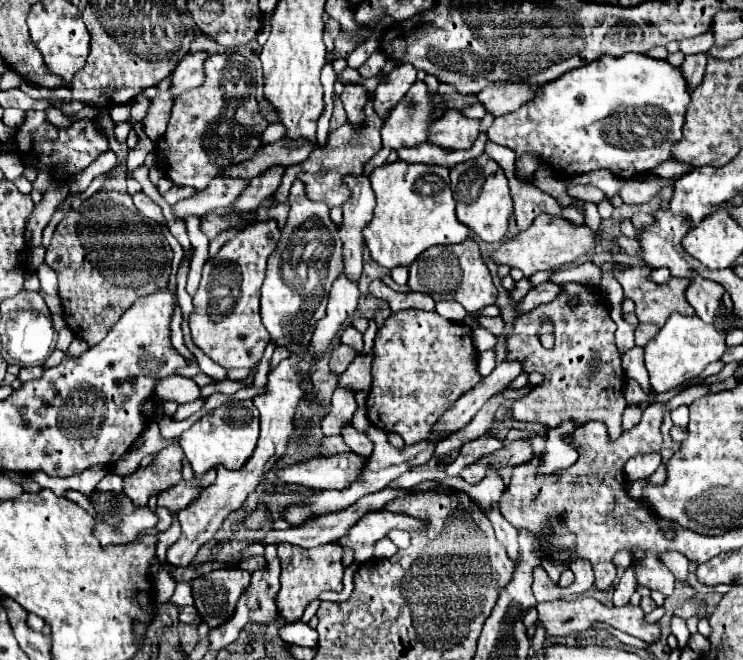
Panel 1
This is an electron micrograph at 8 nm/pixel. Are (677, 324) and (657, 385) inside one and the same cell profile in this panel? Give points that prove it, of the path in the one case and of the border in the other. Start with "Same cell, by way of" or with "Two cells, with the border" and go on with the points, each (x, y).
Same cell, by way of (662, 373)

